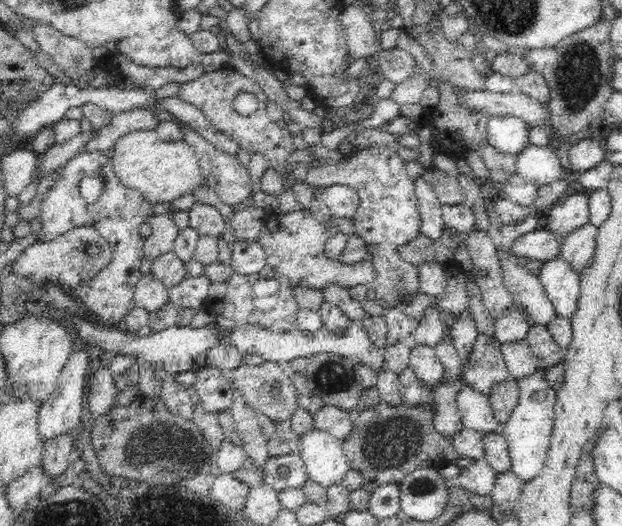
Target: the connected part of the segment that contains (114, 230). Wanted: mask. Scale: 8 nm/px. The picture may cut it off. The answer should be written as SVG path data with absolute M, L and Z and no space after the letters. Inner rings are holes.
M101 151L77 153L60 168L60 179L46 192L46 196L41 199L38 214L39 218L41 218L41 231L38 238L43 241L50 241L57 238L59 235L65 234L68 230L79 227L93 227L101 233L101 236L103 236L113 249L112 259L109 261L109 264L93 276L91 280L80 282L74 289L68 291L75 294L73 300L77 303L80 302L80 304L88 308L89 314L94 315L95 319L98 319L105 325L114 326L133 308L135 287L140 277L139 269L143 258L142 246L144 238L139 235L139 226L141 226L143 222L147 222L151 216L154 216L154 212L152 212L154 203L143 198L143 195L141 195L137 189L125 186L125 184L119 180L119 177L115 175L112 160L107 158ZM97 172L102 175L104 180L103 192L97 202L87 204L85 203L85 199L81 197L81 193L79 193L79 182L81 182L85 176L91 176Z

